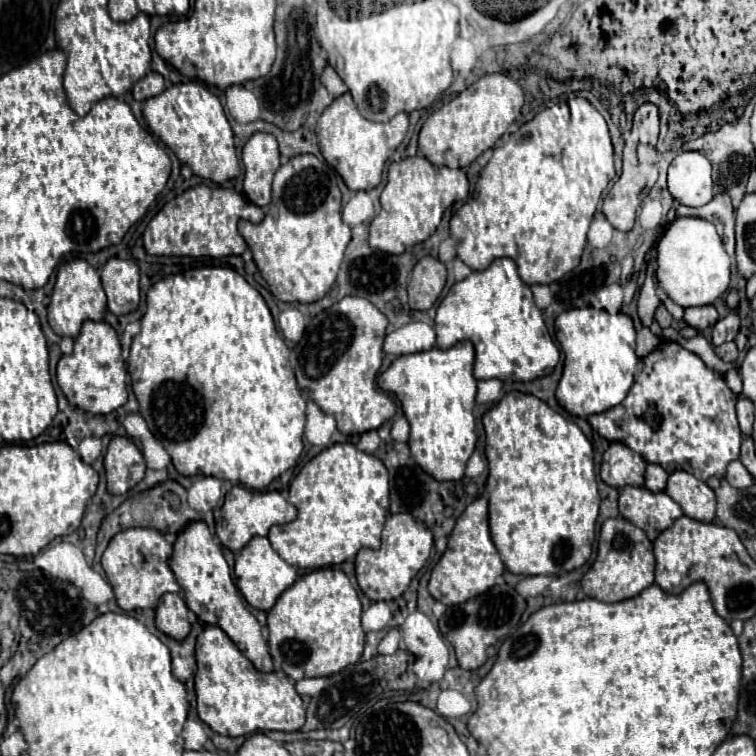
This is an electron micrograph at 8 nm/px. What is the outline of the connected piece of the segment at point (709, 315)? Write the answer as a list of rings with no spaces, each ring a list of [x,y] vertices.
[[[699,306],[699,308],[685,308],[683,320],[693,326],[695,330],[709,328],[717,322],[717,310],[713,306]]]

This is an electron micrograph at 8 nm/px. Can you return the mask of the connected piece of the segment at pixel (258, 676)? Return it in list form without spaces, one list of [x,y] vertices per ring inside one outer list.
[[[207,626],[196,639],[195,659],[197,671],[195,673],[195,692],[197,712],[199,718],[209,724],[211,730],[223,736],[243,736],[253,732],[267,732],[267,730],[301,730],[305,724],[305,708],[303,700],[295,690],[295,684],[283,674],[283,672],[271,672],[265,674],[257,670],[243,654],[241,650],[225,636],[225,632],[217,626]]]

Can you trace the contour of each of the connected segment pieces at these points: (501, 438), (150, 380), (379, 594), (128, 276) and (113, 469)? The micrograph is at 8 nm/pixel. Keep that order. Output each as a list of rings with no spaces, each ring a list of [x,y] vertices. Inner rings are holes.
[[[523,392],[505,394],[491,410],[485,412],[483,426],[487,436],[485,456],[489,462],[489,476],[485,484],[489,498],[489,530],[505,568],[523,576],[555,576],[583,566],[591,556],[595,520],[599,514],[591,442],[577,424],[565,420],[543,400]]]
[[[207,266],[207,268],[193,268],[183,274],[171,274],[157,284],[153,284],[147,292],[147,310],[141,318],[141,332],[133,338],[131,352],[127,358],[127,370],[131,376],[131,386],[139,402],[139,414],[145,418],[151,434],[163,444],[169,452],[173,466],[183,476],[215,476],[219,480],[231,480],[233,484],[243,484],[253,490],[263,490],[269,486],[277,476],[289,470],[299,454],[303,452],[303,433],[305,428],[305,396],[301,394],[293,368],[289,366],[289,348],[283,336],[277,332],[273,316],[263,300],[263,296],[247,284],[247,280],[237,274],[233,268],[221,266]]]
[[[391,514],[383,528],[381,548],[379,550],[367,550],[361,548],[355,558],[355,572],[357,572],[357,584],[363,590],[363,594],[369,600],[395,600],[399,598],[409,582],[415,578],[415,574],[423,568],[423,564],[429,558],[433,546],[431,530],[421,522],[415,520],[409,514]]]
[[[109,258],[101,268],[101,282],[113,314],[129,314],[139,306],[139,266],[133,260]]]
[[[113,436],[105,454],[107,490],[111,494],[125,494],[145,476],[145,460],[133,440],[127,436]]]

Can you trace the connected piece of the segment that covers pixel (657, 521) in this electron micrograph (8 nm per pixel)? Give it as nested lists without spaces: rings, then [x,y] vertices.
[[[625,486],[619,490],[619,512],[641,528],[649,540],[655,540],[681,514],[681,506],[665,492],[649,492],[645,486]]]

